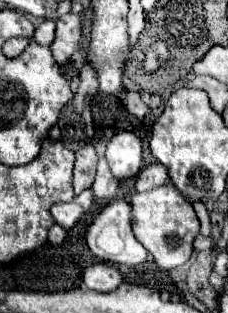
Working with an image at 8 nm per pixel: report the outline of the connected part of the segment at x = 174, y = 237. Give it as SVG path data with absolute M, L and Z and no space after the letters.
M168 183L144 193L134 193L130 205L132 205L132 231L136 239L146 247L146 251L154 257L156 265L160 269L174 269L184 265L192 255L192 243L200 231L200 223L192 205L178 193L178 189Z

